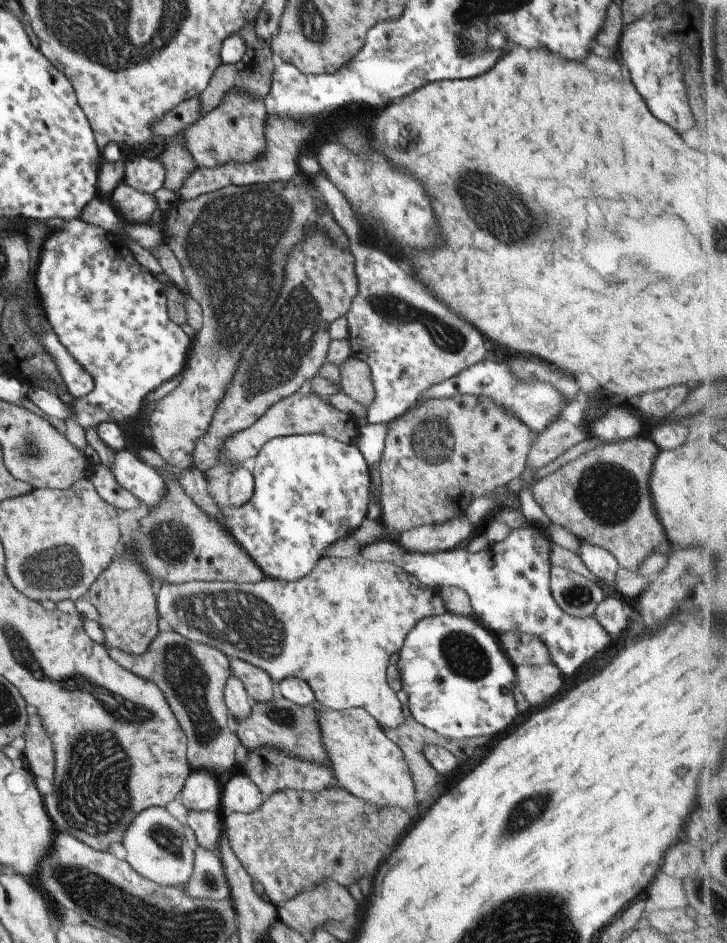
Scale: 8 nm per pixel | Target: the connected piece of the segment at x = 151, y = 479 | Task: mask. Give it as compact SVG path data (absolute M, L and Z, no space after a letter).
M115 450L112 472L120 486L138 498L140 504L148 510L152 510L166 496L166 484L159 471L140 460L130 450Z

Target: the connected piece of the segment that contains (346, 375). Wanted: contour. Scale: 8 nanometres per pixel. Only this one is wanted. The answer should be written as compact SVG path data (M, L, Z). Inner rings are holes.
M350 356L339 366L342 392L353 400L370 408L376 398L370 367L363 360Z

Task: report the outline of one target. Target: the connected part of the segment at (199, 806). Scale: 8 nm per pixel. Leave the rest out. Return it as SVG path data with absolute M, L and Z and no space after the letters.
M194 770L191 771L189 777L184 783L183 789L178 793L176 800L188 808L188 810L219 810L221 802L221 794L223 787L219 783L220 775L208 770Z

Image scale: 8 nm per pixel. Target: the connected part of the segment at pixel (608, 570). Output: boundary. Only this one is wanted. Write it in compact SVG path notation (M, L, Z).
M582 543L575 553L580 556L584 566L592 572L595 580L605 582L610 588L616 589L616 572L619 564L612 554L599 546L588 546L587 543Z

